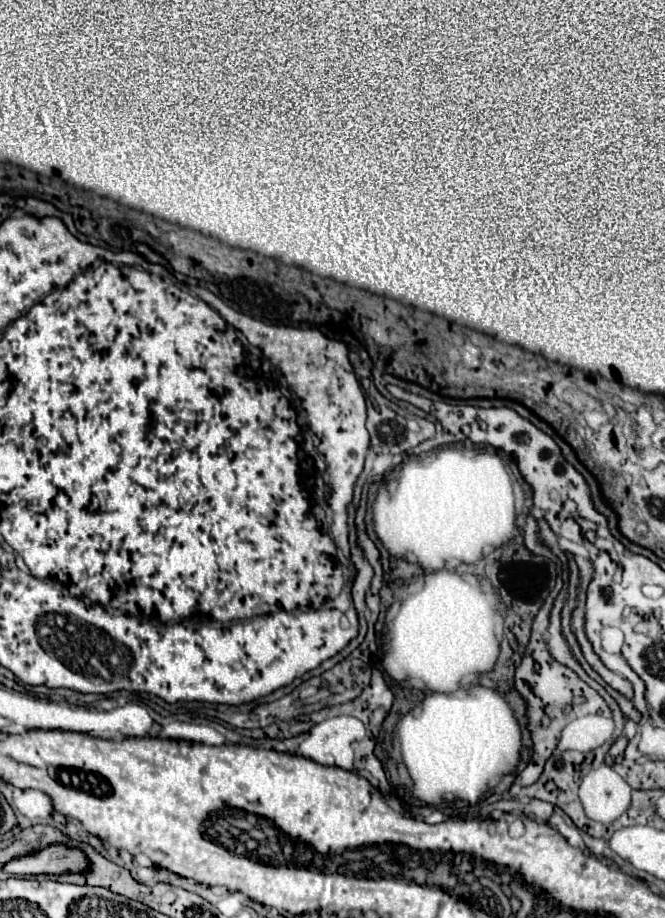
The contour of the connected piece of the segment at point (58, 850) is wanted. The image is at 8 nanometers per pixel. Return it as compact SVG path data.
M48 844L46 848L34 854L8 860L2 866L2 870L16 876L38 876L38 874L60 876L74 870L88 872L88 866L86 866L86 854L80 848L66 844Z

